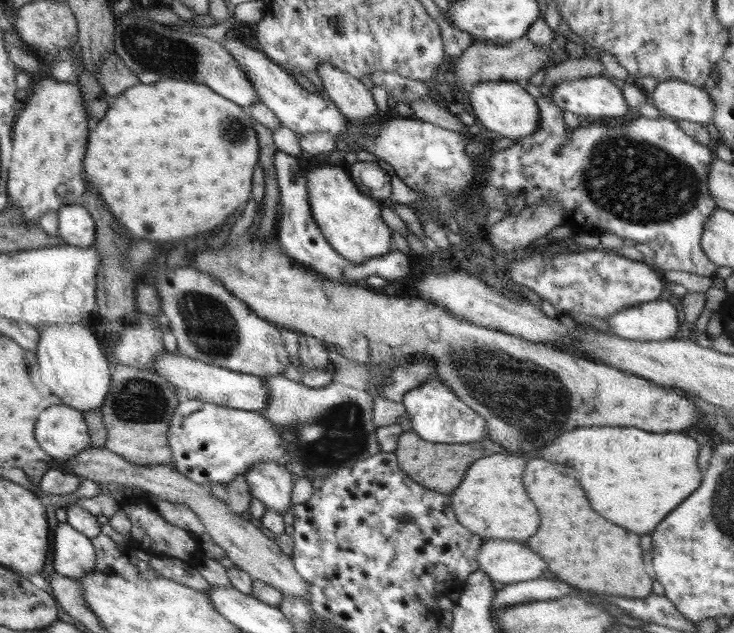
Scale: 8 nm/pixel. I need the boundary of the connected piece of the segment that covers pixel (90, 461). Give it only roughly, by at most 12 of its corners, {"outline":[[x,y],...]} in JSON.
{"outline":[[90,446],[62,465],[184,503],[237,568],[285,595],[309,586],[275,539],[174,467]]}

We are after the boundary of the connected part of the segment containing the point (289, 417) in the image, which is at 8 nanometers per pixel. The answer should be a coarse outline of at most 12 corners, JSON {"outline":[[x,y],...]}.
{"outline":[[283,375],[264,417],[290,474],[314,478],[381,453],[374,397]]}

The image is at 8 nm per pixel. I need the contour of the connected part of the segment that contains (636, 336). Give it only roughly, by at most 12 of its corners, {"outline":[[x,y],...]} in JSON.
{"outline":[[661,299],[620,310],[610,333],[634,341],[674,339],[676,306]]}

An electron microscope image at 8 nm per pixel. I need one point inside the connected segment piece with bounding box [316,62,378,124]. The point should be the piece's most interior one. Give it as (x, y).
(350, 96)

